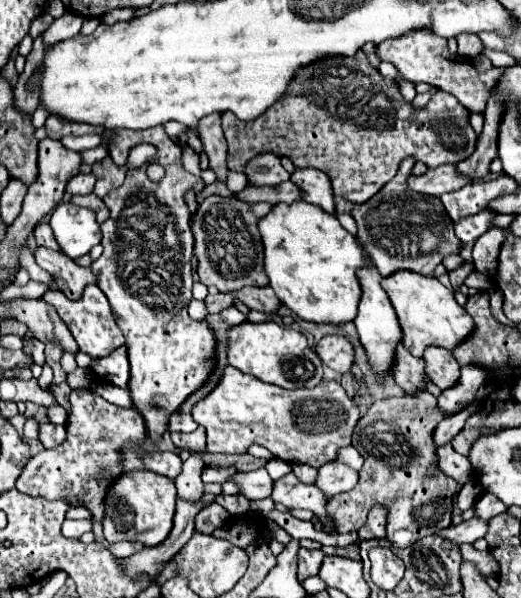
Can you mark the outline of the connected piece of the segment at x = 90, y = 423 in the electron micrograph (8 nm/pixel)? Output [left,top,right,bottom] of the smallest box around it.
[17,389,145,521]

